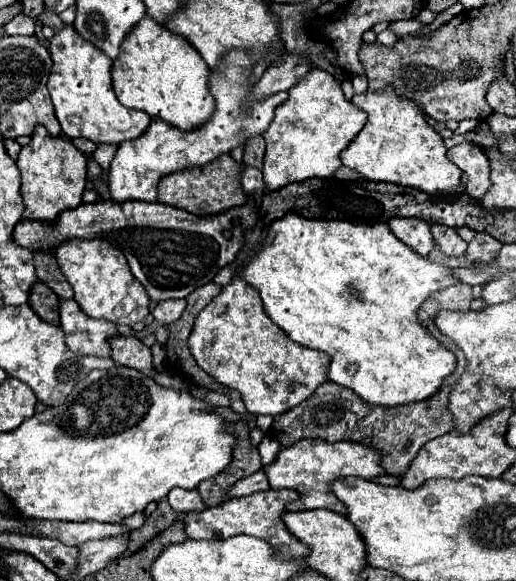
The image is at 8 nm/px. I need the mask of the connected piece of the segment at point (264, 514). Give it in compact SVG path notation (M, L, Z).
M265 490L241 498L231 498L215 508L205 508L203 512L189 512L185 518L185 532L189 538L195 540L221 540L237 534L249 534L261 540L267 540L279 554L285 554L287 558L305 558L309 554L309 546L293 538L291 532L287 532L281 514L285 512L285 504L299 500L301 496L295 490Z

